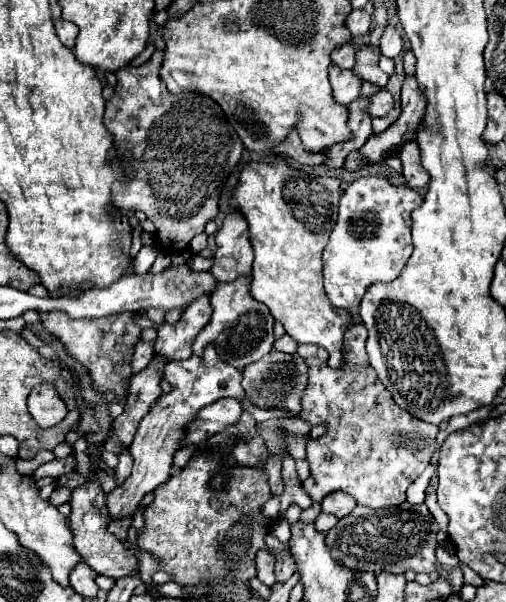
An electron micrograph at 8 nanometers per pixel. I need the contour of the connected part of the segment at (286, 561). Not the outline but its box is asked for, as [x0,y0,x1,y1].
[272,550,296,582]

